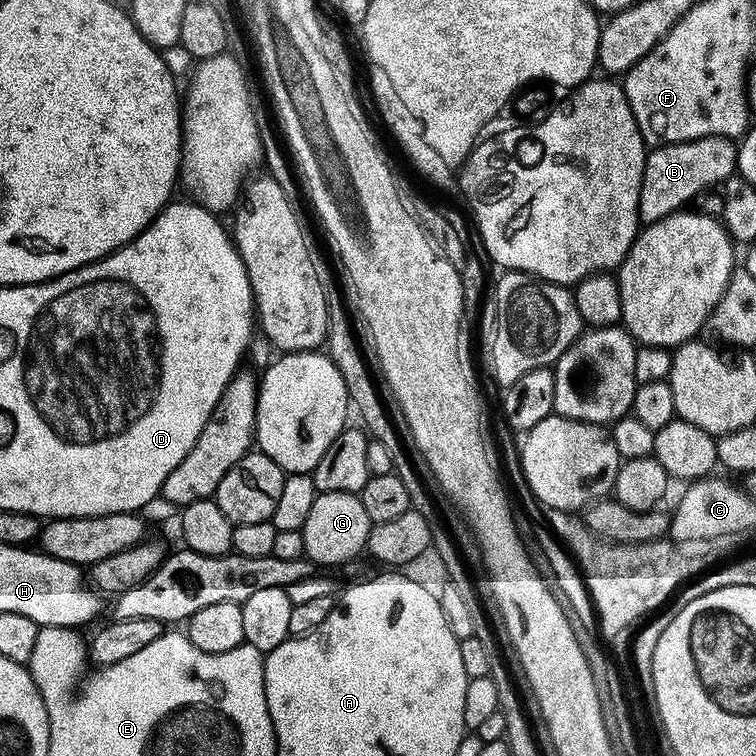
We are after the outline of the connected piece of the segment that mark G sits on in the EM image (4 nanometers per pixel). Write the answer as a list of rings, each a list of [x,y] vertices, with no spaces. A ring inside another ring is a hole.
[[[337,492],[317,495],[314,510],[310,510],[308,521],[302,529],[304,548],[308,551],[307,559],[320,568],[344,564],[347,560],[354,559],[360,551],[363,553],[367,549],[373,527],[359,495]]]

